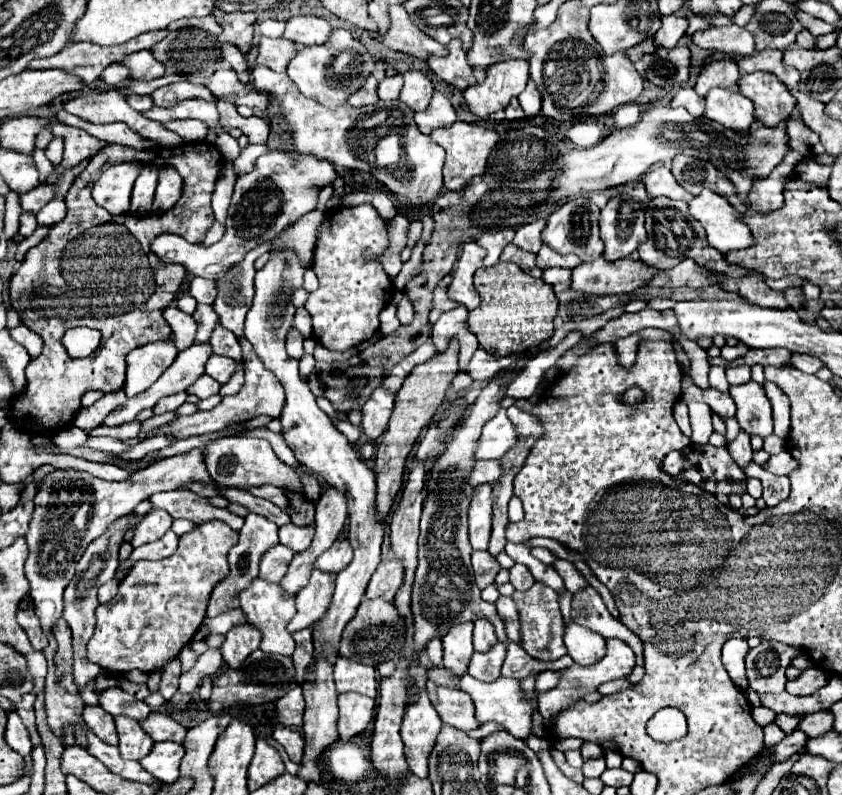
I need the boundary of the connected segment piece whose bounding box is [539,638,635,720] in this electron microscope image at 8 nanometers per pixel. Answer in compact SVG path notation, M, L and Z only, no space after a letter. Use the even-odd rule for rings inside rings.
M609 638L607 640L607 654L605 654L605 658L601 658L599 662L595 662L591 666L581 666L581 664L574 663L563 672L561 682L553 690L549 690L545 694L539 694L539 714L545 720L553 720L555 712L559 712L559 708L567 708L567 706L575 704L577 700L583 698L585 692L593 692L603 682L625 678L633 670L633 666L635 666L635 654L633 654L633 650L623 640Z

